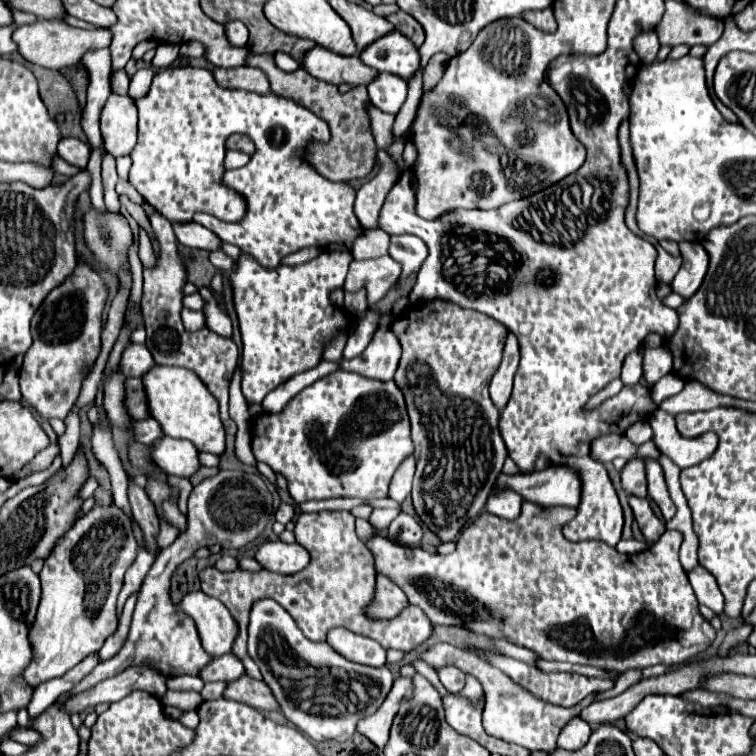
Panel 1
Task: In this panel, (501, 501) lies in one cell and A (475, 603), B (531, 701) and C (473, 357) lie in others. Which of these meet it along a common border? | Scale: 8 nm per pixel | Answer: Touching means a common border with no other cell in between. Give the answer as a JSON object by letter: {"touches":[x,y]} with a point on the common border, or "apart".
{"A":{"touches":[505,517]},"B":"apart","C":{"touches":[488,496]}}

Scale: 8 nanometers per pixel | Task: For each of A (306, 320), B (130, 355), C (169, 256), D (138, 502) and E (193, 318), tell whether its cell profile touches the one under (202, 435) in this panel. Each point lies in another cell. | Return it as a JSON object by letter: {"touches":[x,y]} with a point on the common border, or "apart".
{"A":"apart","B":{"touches":[147,371]},"C":{"touches":[204,385]},"D":"apart","E":"apart"}

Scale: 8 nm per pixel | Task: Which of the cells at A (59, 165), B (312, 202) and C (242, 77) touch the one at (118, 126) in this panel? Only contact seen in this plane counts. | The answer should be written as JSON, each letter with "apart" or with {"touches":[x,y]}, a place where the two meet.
{"A":"apart","B":{"touches":[136,127]},"C":"apart"}

